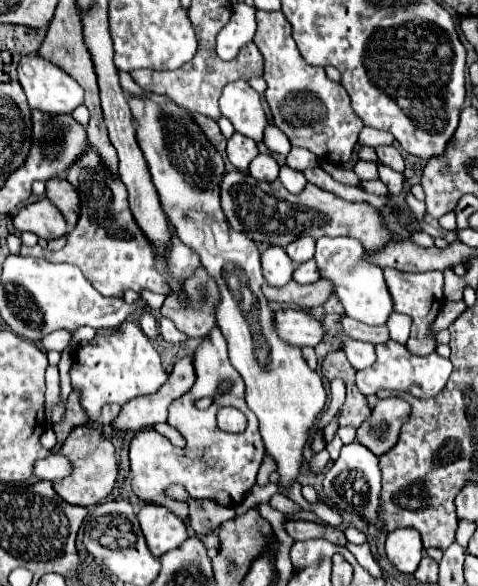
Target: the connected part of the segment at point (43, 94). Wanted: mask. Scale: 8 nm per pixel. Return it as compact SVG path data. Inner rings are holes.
M27 55L19 63L19 83L27 95L31 109L39 109L43 113L73 113L75 107L83 103L83 89L75 79L71 79L65 71L55 67L53 63L37 57Z

